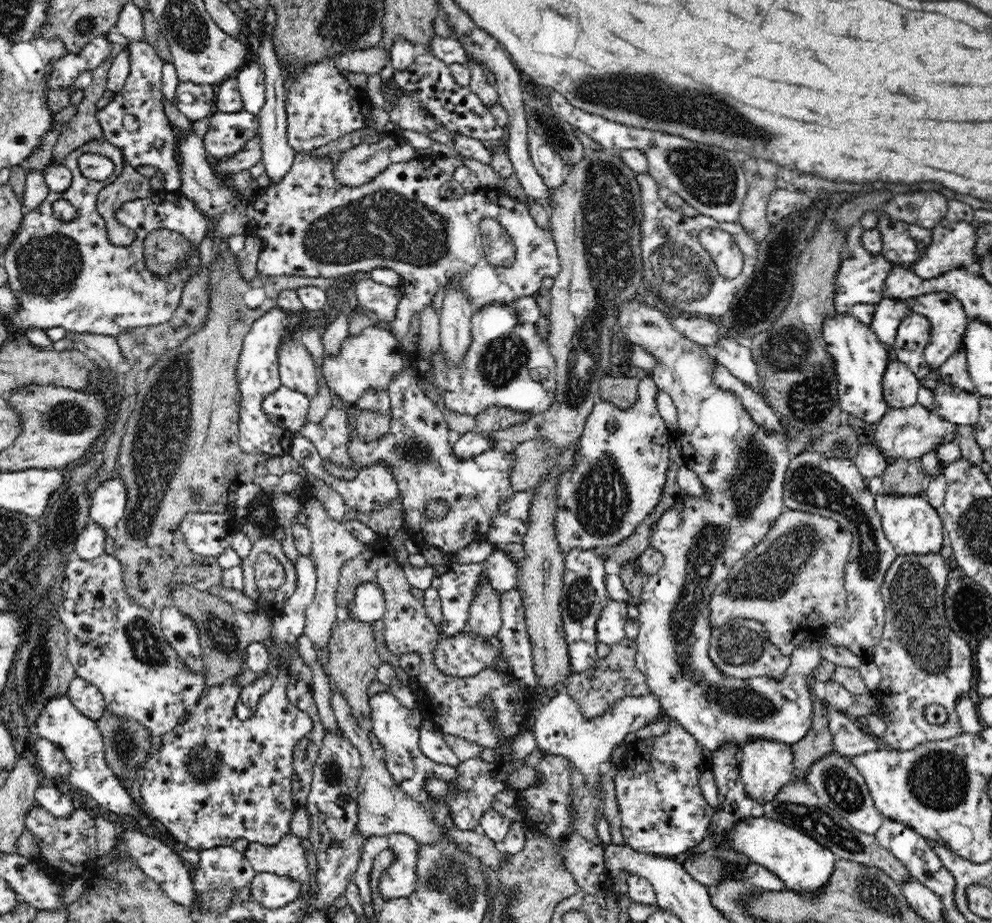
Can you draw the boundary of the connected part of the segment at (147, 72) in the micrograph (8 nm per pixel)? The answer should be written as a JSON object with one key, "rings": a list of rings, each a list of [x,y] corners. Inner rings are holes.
{"rings":[[[130,2],[122,7],[121,14],[115,24],[116,30],[129,40],[127,49],[130,50],[130,68],[123,90],[116,94],[126,100],[112,100],[104,110],[96,112],[98,124],[102,127],[103,138],[110,144],[121,148],[125,160],[130,167],[152,165],[158,171],[166,191],[179,191],[180,163],[176,162],[176,132],[172,132],[172,126],[168,124],[168,118],[164,116],[164,104],[160,98],[164,98],[162,91],[162,78],[164,61],[155,51],[155,48],[145,40],[141,10]],[[126,116],[136,118],[136,130],[130,132],[123,128],[122,120]]]}

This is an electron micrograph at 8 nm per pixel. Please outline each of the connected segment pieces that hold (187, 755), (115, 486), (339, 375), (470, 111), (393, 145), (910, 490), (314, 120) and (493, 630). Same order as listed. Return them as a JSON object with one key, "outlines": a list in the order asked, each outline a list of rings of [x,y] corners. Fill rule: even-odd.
{"outlines":[[[[275,657],[274,677],[272,680],[272,686],[270,690],[263,694],[257,702],[256,712],[247,719],[240,719],[236,716],[236,683],[229,680],[224,682],[224,686],[208,686],[205,688],[206,694],[200,696],[200,702],[196,706],[196,710],[190,714],[190,718],[186,720],[186,724],[182,726],[176,725],[170,730],[162,734],[162,748],[160,752],[156,751],[148,758],[143,764],[144,768],[144,782],[140,788],[140,796],[142,797],[144,811],[151,817],[151,819],[157,819],[162,823],[169,833],[177,839],[179,843],[184,843],[190,850],[206,851],[208,849],[216,847],[226,847],[232,845],[237,840],[244,838],[248,843],[257,843],[266,847],[272,847],[278,844],[284,836],[290,833],[290,822],[292,816],[298,808],[298,804],[295,803],[295,799],[292,795],[292,776],[294,768],[292,766],[292,752],[296,748],[296,742],[302,740],[310,730],[312,730],[312,719],[302,712],[297,706],[294,706],[287,697],[287,684],[292,679],[289,670],[285,668],[285,665],[281,663],[279,657]]],[[[115,475],[100,483],[91,496],[89,515],[91,522],[113,531],[116,523],[124,516],[127,505],[127,490],[121,477]]],[[[374,324],[361,334],[349,335],[336,356],[324,355],[323,374],[329,393],[339,396],[345,402],[354,404],[366,391],[387,390],[390,380],[404,370],[400,356],[401,342],[385,326]]],[[[422,52],[408,65],[407,70],[394,71],[391,78],[400,89],[422,101],[436,120],[449,131],[487,144],[505,139],[505,129],[498,126],[494,115],[490,112],[490,107],[486,107],[478,94],[475,94],[469,86],[460,87],[454,80],[449,65],[436,58],[431,52]]],[[[384,131],[381,135],[382,138],[377,143],[360,143],[337,154],[334,162],[335,182],[346,187],[360,187],[361,184],[369,183],[380,175],[390,164],[418,158],[417,150],[405,143],[402,134],[387,135]]],[[[920,459],[889,461],[883,472],[884,493],[892,495],[918,495],[926,488],[927,478]]],[[[332,58],[311,61],[310,64],[302,64],[294,73],[286,78],[287,98],[285,100],[287,114],[287,139],[288,144],[297,152],[314,150],[333,140],[342,138],[349,132],[360,128],[372,128],[372,103],[361,88],[352,87],[348,79],[335,67]]],[[[487,580],[478,583],[470,605],[468,633],[474,633],[482,641],[496,640],[499,628],[502,626],[500,600],[498,591],[494,591]]]]}

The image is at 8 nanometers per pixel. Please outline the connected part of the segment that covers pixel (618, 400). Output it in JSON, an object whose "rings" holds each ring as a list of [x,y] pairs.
{"rings":[[[605,375],[598,384],[598,399],[610,401],[614,406],[627,409],[632,407],[638,398],[637,388],[639,380],[637,378],[627,378],[626,376]]]}

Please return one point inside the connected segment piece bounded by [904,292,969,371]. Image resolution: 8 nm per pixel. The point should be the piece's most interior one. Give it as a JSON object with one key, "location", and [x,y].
{"location":[949,321]}

